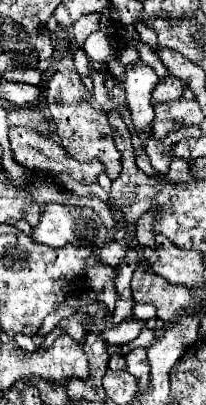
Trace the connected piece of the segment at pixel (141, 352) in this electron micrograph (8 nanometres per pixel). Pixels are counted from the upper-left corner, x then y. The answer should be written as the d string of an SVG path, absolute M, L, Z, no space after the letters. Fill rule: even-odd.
M137 347L131 349L127 355L127 371L137 375L137 379L141 379L141 387L145 387L145 383L149 383L149 363L145 363L145 349Z

